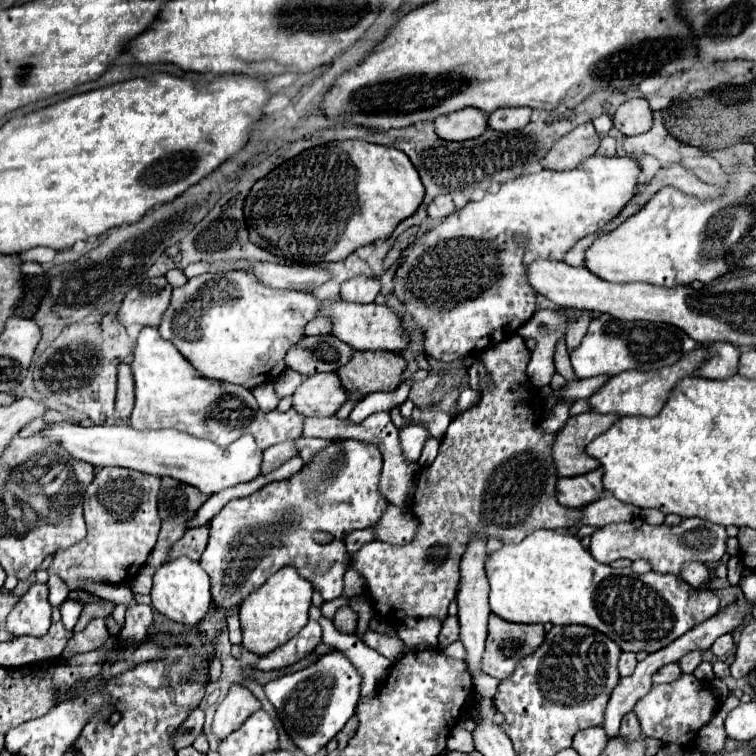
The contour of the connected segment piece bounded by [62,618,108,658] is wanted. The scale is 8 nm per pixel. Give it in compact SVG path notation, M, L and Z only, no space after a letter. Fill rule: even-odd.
M94 618L82 632L76 632L72 636L72 640L68 642L68 646L62 652L62 658L70 658L74 654L98 650L106 642L106 638L108 638L108 630L104 628L104 620Z

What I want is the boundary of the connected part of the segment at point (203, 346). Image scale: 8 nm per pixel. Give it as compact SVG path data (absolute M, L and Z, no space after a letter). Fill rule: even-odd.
M230 270L226 274L204 274L190 278L186 286L174 288L172 304L166 310L160 336L170 340L192 366L208 378L240 384L252 390L258 384L274 382L286 370L286 352L304 338L304 326L320 312L320 300L306 290L276 290L264 286L256 276L244 270Z

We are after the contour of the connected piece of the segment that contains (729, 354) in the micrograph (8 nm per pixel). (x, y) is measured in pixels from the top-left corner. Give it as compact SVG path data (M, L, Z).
M710 344L708 348L710 348L712 358L704 364L704 368L700 368L698 376L720 380L720 378L730 378L738 372L740 348L732 344Z

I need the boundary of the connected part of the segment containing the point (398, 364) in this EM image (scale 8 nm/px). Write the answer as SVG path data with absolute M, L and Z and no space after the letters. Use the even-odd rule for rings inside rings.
M354 352L350 364L338 370L342 386L350 394L372 394L396 390L402 384L406 360L396 352Z

